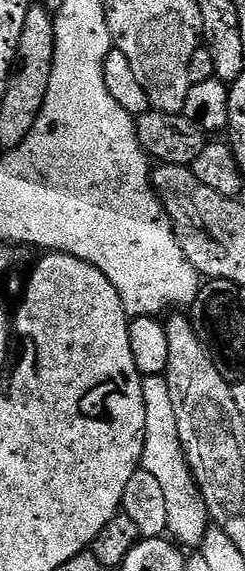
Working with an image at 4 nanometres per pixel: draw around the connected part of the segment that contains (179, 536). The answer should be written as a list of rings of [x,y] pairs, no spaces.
[[[151,375],[142,378],[143,403],[146,405],[146,425],[143,435],[143,451],[140,468],[151,475],[159,486],[166,505],[166,532],[184,548],[202,546],[209,530],[209,516],[194,482],[194,475],[183,458],[176,427],[175,407],[164,376]]]

